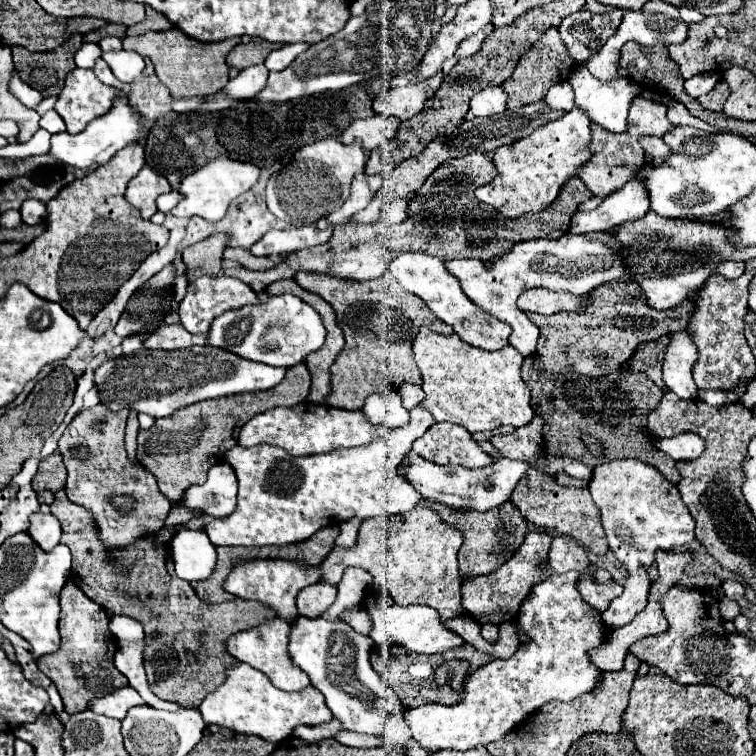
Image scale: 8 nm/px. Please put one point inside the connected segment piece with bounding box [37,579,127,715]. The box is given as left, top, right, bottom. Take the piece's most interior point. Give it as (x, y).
(83, 668)

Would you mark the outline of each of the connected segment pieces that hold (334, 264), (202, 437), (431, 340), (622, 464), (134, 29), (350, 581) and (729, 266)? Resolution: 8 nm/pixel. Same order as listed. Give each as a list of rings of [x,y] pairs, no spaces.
[[[473,153],[461,159],[449,159],[443,163],[427,181],[425,185],[415,193],[413,201],[409,201],[409,217],[403,225],[335,225],[333,237],[317,247],[311,249],[301,249],[289,259],[269,271],[257,273],[249,271],[245,267],[231,267],[225,269],[225,275],[237,277],[243,283],[251,285],[257,293],[265,291],[267,285],[293,277],[295,271],[317,271],[317,273],[327,273],[333,277],[345,277],[345,279],[355,279],[355,281],[369,281],[377,279],[383,273],[387,273],[389,263],[401,255],[403,251],[423,251],[429,255],[439,257],[441,261],[447,259],[481,259],[487,261],[493,255],[509,253],[509,249],[525,239],[537,239],[537,237],[549,237],[549,239],[559,239],[569,231],[569,221],[571,215],[577,211],[579,203],[591,199],[591,191],[579,177],[571,177],[567,185],[559,191],[559,197],[543,209],[543,213],[529,213],[519,219],[507,219],[501,213],[487,211],[477,207],[475,199],[475,189],[479,185],[485,185],[487,181],[493,181],[495,177],[495,165],[485,153]]]
[[[305,363],[293,365],[287,369],[285,379],[267,389],[257,393],[239,393],[231,397],[219,397],[219,399],[207,399],[193,403],[189,407],[183,407],[175,411],[171,417],[155,419],[153,427],[143,431],[139,429],[137,437],[137,461],[155,475],[159,483],[159,491],[171,501],[179,501],[183,491],[191,485],[205,483],[207,471],[211,465],[219,463],[223,455],[237,445],[237,437],[241,427],[255,415],[263,413],[271,407],[293,407],[297,403],[307,401],[309,387],[311,385],[311,373]]]
[[[423,327],[413,341],[413,353],[423,375],[421,387],[427,395],[421,407],[433,413],[437,423],[449,421],[465,427],[469,433],[477,433],[501,425],[523,427],[535,417],[531,409],[531,391],[519,375],[524,358],[512,346],[489,352],[467,345],[455,333],[445,337]]]
[[[621,459],[597,465],[591,477],[591,495],[601,509],[603,529],[615,559],[629,569],[623,585],[625,591],[603,611],[603,623],[609,629],[617,629],[631,623],[635,615],[647,607],[651,585],[645,571],[655,561],[655,551],[677,551],[691,543],[695,539],[695,519],[687,505],[683,505],[677,485],[671,485],[671,481],[667,481],[653,465],[639,459]]]
[[[149,5],[145,6],[147,11],[145,19],[126,30],[126,36],[139,36],[147,31],[167,31],[171,29],[171,21],[162,13],[157,12]]]
[[[347,567],[343,573],[343,579],[337,585],[337,599],[323,613],[323,617],[343,621],[343,613],[351,611],[353,605],[357,605],[359,599],[363,599],[367,587],[373,587],[373,577],[365,569]]]
[[[721,261],[717,265],[717,273],[721,273],[727,279],[737,279],[743,275],[743,271],[745,271],[745,263],[741,261]]]

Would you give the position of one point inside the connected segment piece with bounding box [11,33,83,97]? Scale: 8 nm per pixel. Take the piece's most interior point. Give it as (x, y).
(46, 72)

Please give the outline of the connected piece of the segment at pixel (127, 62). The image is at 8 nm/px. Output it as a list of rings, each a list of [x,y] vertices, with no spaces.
[[[111,51],[111,53],[103,53],[103,59],[107,61],[107,65],[111,67],[113,75],[123,81],[123,83],[131,83],[137,77],[141,77],[143,73],[143,57],[135,51]]]

